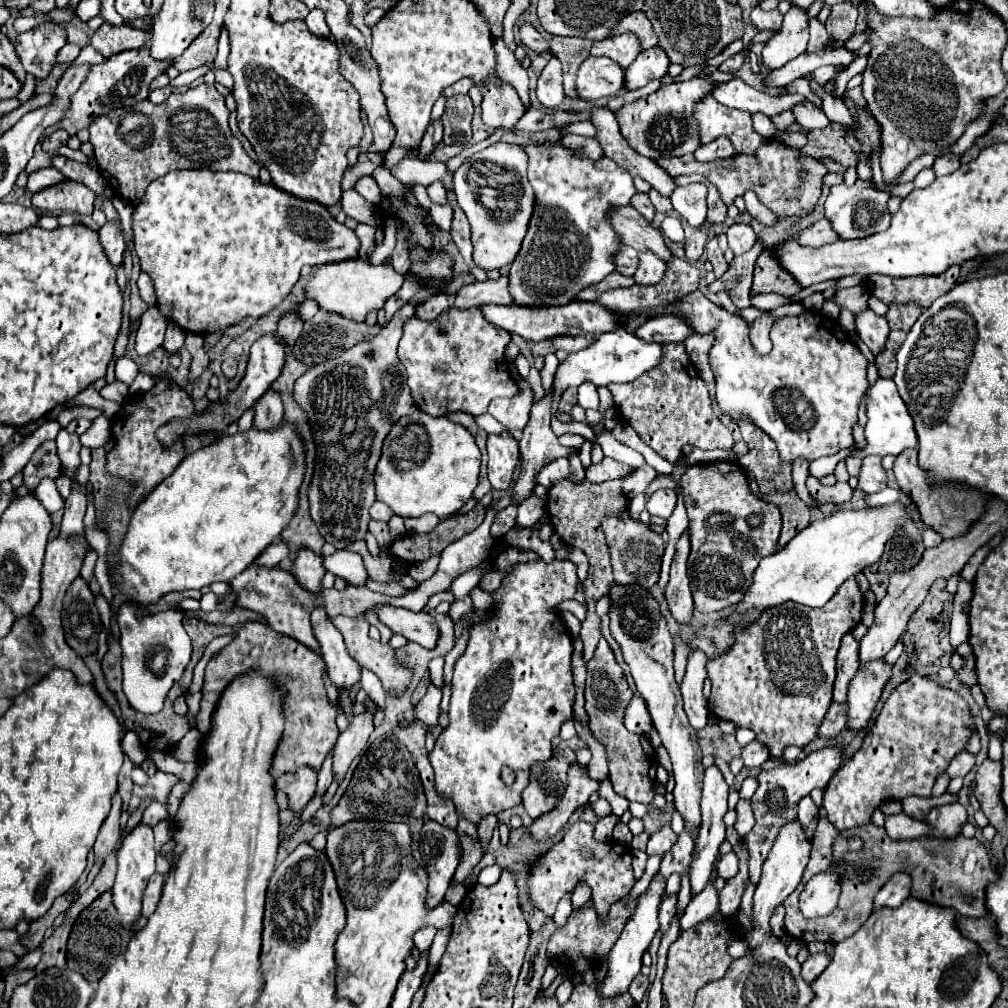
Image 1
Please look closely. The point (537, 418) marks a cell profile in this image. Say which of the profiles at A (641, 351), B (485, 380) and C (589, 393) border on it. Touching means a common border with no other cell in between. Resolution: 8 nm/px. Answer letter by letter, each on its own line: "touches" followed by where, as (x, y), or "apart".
A: touches (551, 417)
B: apart
C: apart

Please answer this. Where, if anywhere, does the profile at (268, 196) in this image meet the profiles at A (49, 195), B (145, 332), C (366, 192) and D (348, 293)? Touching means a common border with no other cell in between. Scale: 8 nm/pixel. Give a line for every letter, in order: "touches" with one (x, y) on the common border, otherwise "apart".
A: apart
B: touches (161, 313)
C: apart
D: touches (336, 261)

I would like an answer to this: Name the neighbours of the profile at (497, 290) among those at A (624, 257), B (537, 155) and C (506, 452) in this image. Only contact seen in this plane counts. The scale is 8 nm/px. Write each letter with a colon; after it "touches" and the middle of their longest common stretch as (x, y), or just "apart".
A: apart
B: touches (508, 289)
C: apart

